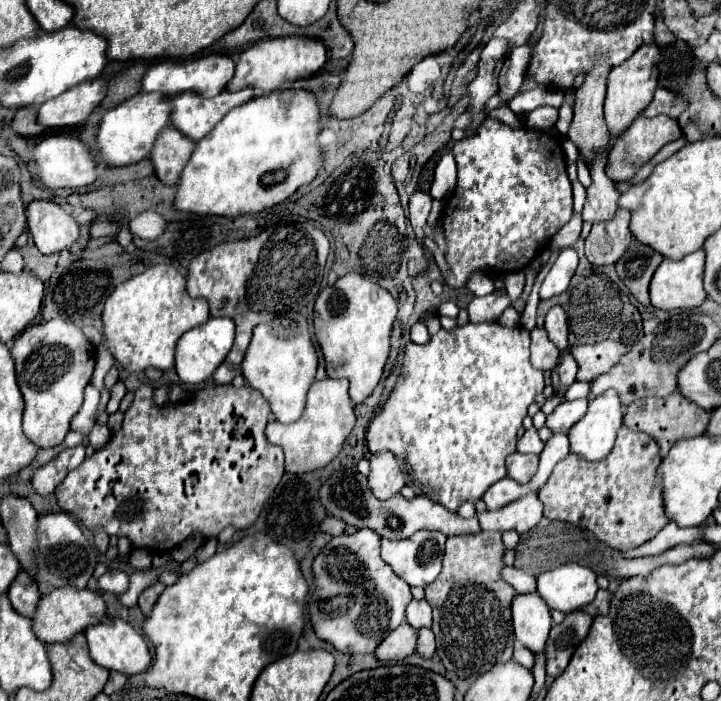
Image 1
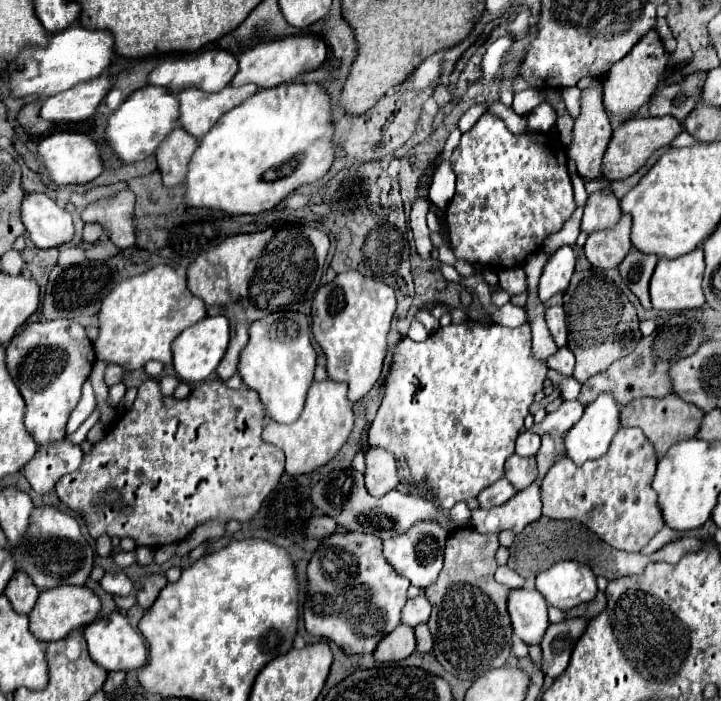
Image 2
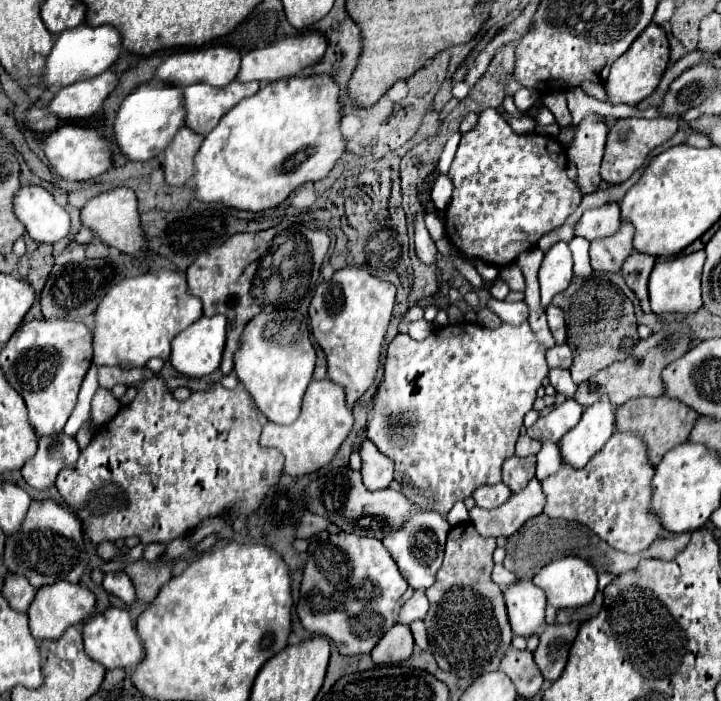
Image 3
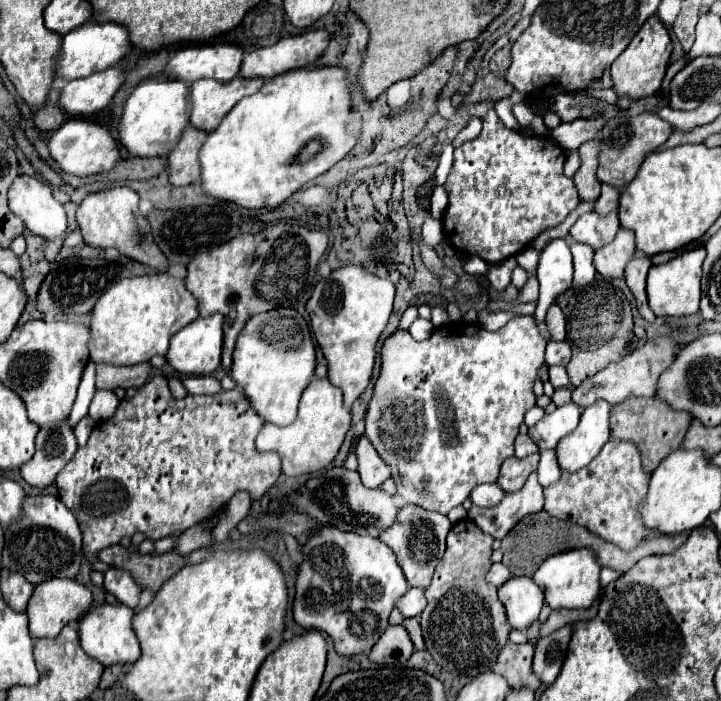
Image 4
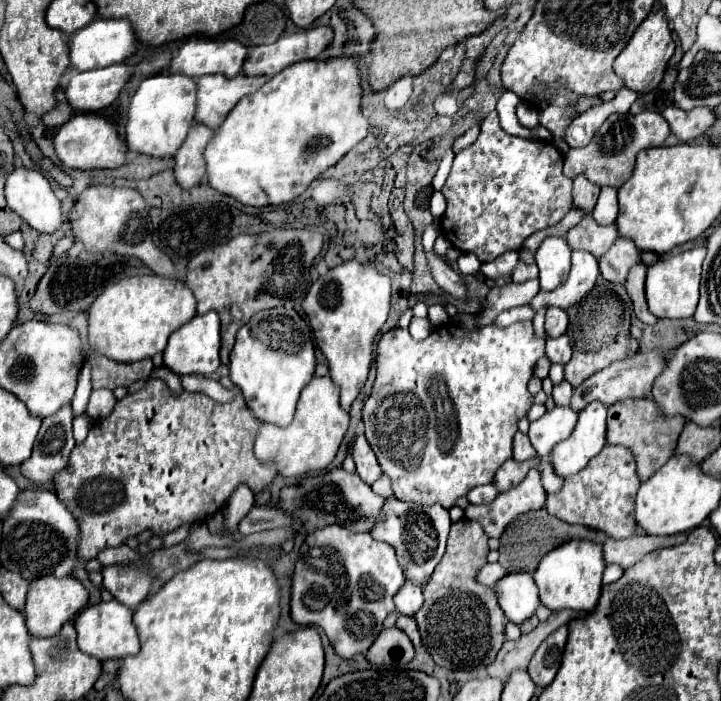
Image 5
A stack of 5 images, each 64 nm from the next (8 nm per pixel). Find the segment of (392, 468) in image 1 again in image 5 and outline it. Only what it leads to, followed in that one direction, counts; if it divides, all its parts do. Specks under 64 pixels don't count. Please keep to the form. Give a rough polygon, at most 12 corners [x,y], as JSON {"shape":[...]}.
{"shape":[[364,434],[352,446],[360,478],[372,486],[384,472]]}

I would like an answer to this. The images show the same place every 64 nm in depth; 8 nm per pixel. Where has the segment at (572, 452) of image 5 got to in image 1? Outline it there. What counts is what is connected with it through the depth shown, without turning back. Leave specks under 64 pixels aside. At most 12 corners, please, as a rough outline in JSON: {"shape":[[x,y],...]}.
{"shape":[[616,390],[590,400],[568,432],[586,460],[608,456],[624,420]]}

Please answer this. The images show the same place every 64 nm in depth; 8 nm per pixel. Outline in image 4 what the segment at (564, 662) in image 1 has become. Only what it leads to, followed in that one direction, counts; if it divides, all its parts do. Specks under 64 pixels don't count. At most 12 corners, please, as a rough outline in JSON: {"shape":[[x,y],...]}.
{"shape":[[572,626],[538,640],[534,672],[544,684],[558,678]]}

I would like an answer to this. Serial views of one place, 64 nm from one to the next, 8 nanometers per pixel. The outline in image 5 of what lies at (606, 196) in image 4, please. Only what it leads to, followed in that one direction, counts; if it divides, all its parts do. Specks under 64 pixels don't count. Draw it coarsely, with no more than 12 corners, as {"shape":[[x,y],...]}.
{"shape":[[601,188],[592,210],[598,224],[618,216],[618,190]]}

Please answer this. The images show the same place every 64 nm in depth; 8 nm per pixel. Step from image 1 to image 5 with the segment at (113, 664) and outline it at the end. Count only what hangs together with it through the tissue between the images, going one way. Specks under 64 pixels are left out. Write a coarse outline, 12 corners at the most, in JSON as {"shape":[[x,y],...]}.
{"shape":[[118,600],[76,616],[78,648],[102,662],[136,656],[132,610]]}

